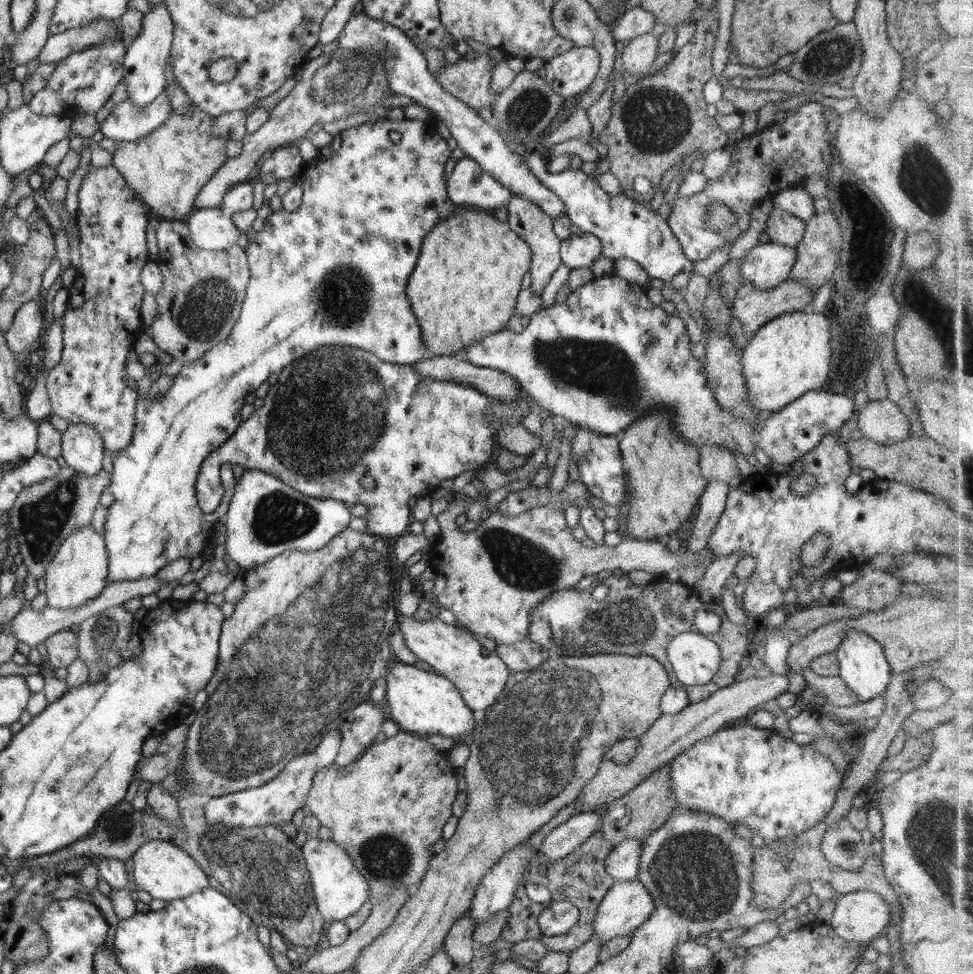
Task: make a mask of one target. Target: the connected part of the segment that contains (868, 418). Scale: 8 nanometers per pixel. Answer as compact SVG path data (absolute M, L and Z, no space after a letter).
M888 398L870 401L856 417L856 426L864 437L878 444L891 445L912 435L907 416Z

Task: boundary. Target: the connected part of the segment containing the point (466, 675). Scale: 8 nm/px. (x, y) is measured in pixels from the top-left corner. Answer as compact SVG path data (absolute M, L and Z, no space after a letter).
M406 616L400 623L400 632L406 646L416 657L432 666L438 675L451 680L468 708L474 712L484 712L503 692L511 670L495 651L484 648L466 628L446 623L438 617L416 621L413 616Z

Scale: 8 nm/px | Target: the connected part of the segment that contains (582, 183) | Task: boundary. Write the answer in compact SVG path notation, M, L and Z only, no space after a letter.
M530 150L521 155L526 167L550 190L553 190L565 204L565 214L570 222L583 232L591 232L600 239L602 254L612 261L620 258L631 258L638 262L650 278L663 280L665 284L680 272L693 272L694 263L682 252L676 235L653 209L646 209L642 203L617 194L610 196L598 183L596 178L584 173L581 169L566 170L551 174L538 151Z

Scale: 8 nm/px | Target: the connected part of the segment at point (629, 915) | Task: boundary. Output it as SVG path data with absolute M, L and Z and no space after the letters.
M638 880L616 882L608 889L602 902L599 904L593 924L593 936L600 939L603 944L611 938L632 936L633 932L643 924L654 912L655 906L652 895Z

